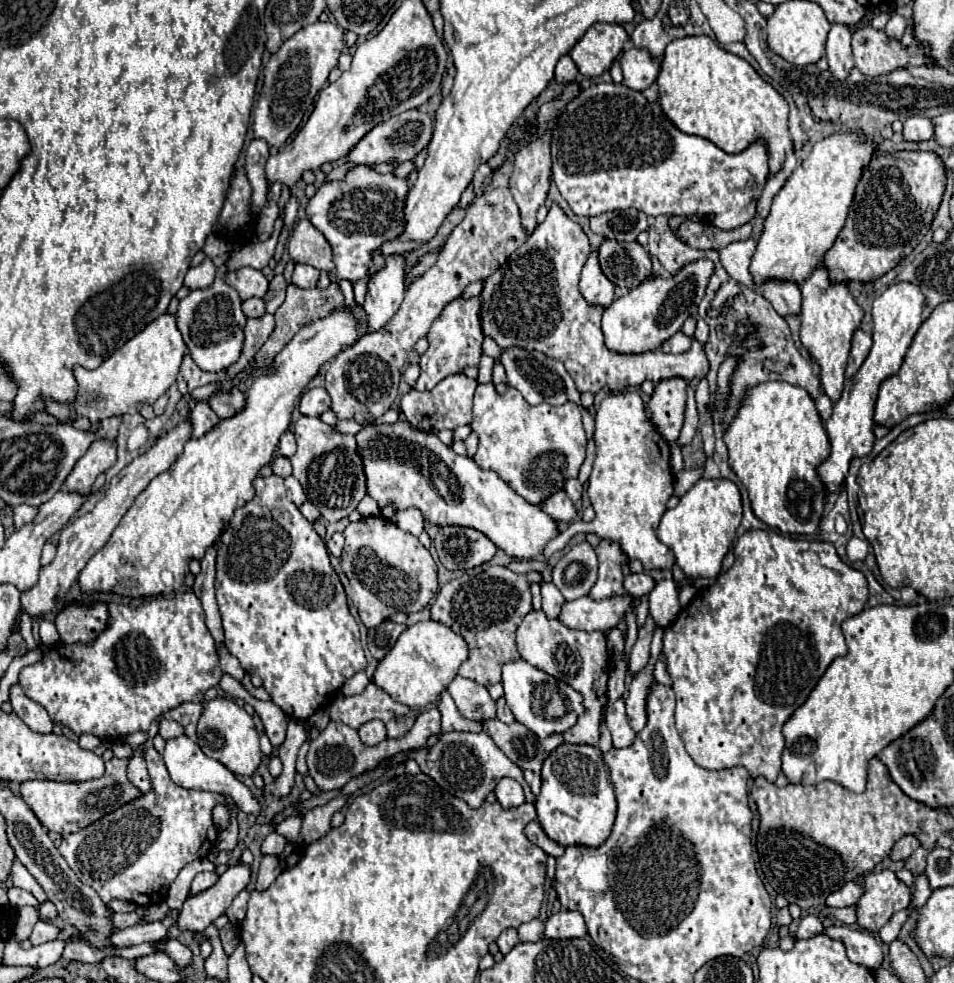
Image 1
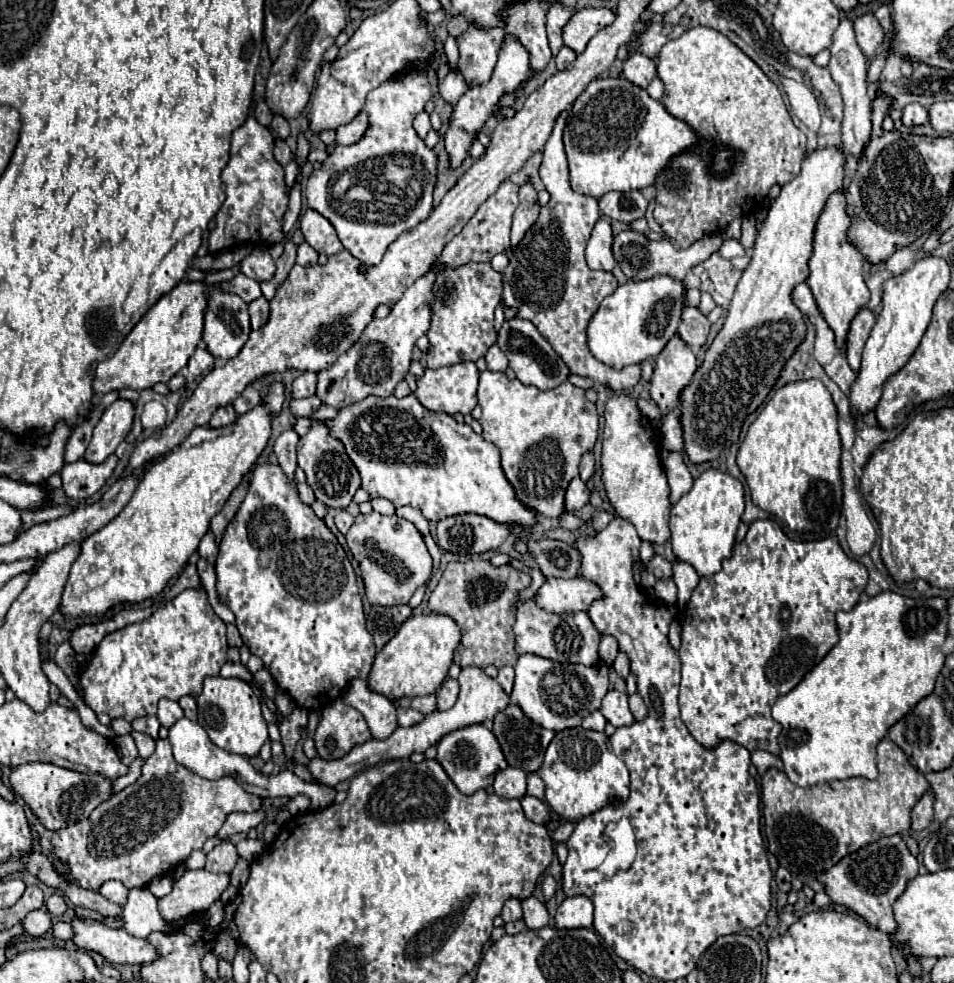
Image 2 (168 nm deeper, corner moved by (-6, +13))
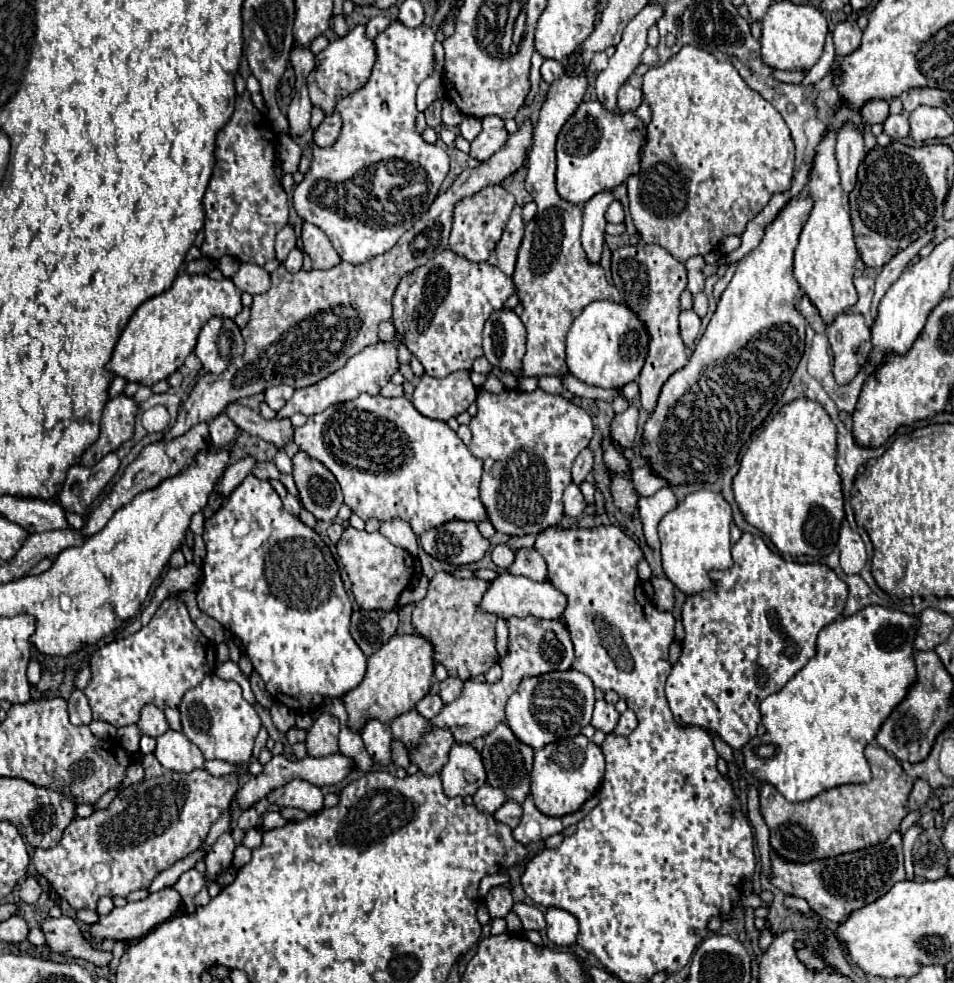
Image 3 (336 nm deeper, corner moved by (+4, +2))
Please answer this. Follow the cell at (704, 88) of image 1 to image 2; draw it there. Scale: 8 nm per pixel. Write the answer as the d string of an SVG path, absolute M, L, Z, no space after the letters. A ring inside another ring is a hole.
M698 25L682 33L682 37L668 41L658 55L658 77L664 83L664 107L674 117L686 121L698 133L702 143L700 151L688 151L674 157L654 183L658 191L654 219L662 225L664 233L672 241L676 241L680 247L690 247L706 233L724 231L732 219L756 213L772 185L784 185L798 177L800 163L806 153L806 135L792 123L778 85L740 47L736 47L716 29ZM710 141L742 151L732 175L724 179L712 179L708 175L706 167Z

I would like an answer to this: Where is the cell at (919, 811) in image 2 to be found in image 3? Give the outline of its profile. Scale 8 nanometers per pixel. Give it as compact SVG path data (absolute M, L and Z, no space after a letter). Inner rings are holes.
M916 780L916 782L914 782L914 788L912 788L912 792L910 792L908 808L910 808L910 810L918 810L918 808L930 798L930 794L932 794L930 784L928 784L926 780Z

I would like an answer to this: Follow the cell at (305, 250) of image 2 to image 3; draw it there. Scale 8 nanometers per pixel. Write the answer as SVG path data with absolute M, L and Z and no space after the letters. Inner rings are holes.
M294 248L288 258L284 260L284 266L288 268L288 272L298 272L302 268L302 252L298 248Z

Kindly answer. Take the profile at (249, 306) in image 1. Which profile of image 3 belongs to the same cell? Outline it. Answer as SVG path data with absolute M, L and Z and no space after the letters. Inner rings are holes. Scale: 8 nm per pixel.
M178 274L166 292L148 298L134 312L114 348L108 370L124 376L128 382L136 380L144 386L152 386L174 374L184 364L184 358L196 346L200 328L210 318L234 318L240 310L240 290L232 280L218 282L208 278L208 274Z

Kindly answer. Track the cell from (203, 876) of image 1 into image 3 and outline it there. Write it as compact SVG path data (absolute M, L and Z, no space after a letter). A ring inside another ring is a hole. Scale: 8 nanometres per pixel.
M226 830L216 840L216 844L208 852L208 856L204 858L204 862L206 862L206 878L208 880L216 880L216 876L232 864L234 848L236 848L236 842L232 838L232 830Z

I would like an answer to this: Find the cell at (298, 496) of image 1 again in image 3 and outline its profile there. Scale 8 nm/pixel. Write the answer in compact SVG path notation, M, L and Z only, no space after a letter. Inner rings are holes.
M278 450L278 454L274 456L274 466L276 466L282 474L290 474L290 472L292 472L292 458L286 456L284 450Z

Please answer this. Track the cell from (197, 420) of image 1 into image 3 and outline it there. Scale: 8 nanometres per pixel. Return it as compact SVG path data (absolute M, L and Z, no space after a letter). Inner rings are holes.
M224 412L218 414L210 422L210 438L212 438L216 450L222 450L228 444L232 444L236 440L236 436L238 436L238 426Z

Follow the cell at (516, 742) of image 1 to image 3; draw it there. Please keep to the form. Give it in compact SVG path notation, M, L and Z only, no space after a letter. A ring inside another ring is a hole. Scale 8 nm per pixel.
M500 722L496 726L494 732L490 732L486 738L486 744L482 748L482 762L484 762L484 770L486 770L486 780L490 786L494 788L500 788L508 800L512 802L518 802L522 804L526 800L526 796L530 794L530 770L532 770L532 756L534 756L534 750L526 744L522 744L514 734L512 730L508 728L506 722Z

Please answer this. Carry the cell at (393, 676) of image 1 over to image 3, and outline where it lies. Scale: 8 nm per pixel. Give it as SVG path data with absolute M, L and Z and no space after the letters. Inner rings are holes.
M418 634L392 636L392 640L388 640L378 652L374 652L368 658L368 670L360 686L344 694L350 730L362 732L368 720L392 722L396 716L410 712L416 706L416 702L420 702L430 690L434 678L432 652L434 646Z

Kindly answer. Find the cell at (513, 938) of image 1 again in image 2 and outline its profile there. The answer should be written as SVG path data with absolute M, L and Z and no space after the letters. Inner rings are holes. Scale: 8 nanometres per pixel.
M508 899L504 903L502 919L504 919L504 923L512 923L512 921L522 919L522 907L520 907L520 901L518 899Z

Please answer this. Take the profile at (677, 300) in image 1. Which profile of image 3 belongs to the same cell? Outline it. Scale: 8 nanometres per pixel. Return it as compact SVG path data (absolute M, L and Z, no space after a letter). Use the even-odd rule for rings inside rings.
M592 302L572 322L566 336L566 366L580 382L598 388L622 388L636 380L648 352L648 334L638 316L624 304Z

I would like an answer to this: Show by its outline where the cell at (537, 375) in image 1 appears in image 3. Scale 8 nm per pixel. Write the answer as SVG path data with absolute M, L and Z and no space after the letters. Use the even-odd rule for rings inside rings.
M502 308L492 312L484 326L484 356L492 366L510 370L518 376L520 390L534 392L538 378L522 378L520 364L526 352L526 328L514 310Z

